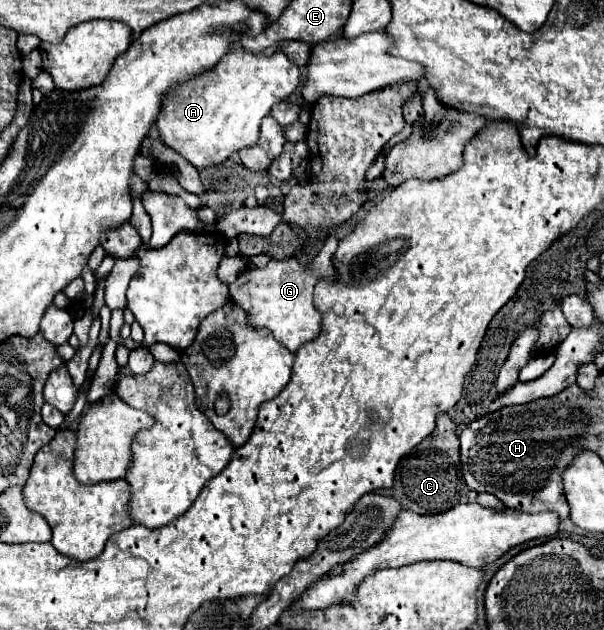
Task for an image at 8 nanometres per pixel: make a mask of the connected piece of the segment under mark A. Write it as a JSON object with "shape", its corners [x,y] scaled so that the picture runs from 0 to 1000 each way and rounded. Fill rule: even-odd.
{"shape":[[[406,78],[382,81],[363,94],[363,100],[320,125],[280,141],[273,154],[267,154],[267,176],[257,192],[263,205],[263,217],[273,233],[293,240],[303,252],[310,252],[323,268],[339,268],[369,259],[386,243],[416,233],[429,221],[429,198],[439,183],[445,183],[449,170],[462,160],[472,160],[498,132],[498,113],[492,103],[478,100],[469,84],[455,81],[449,87],[422,87]]]}

